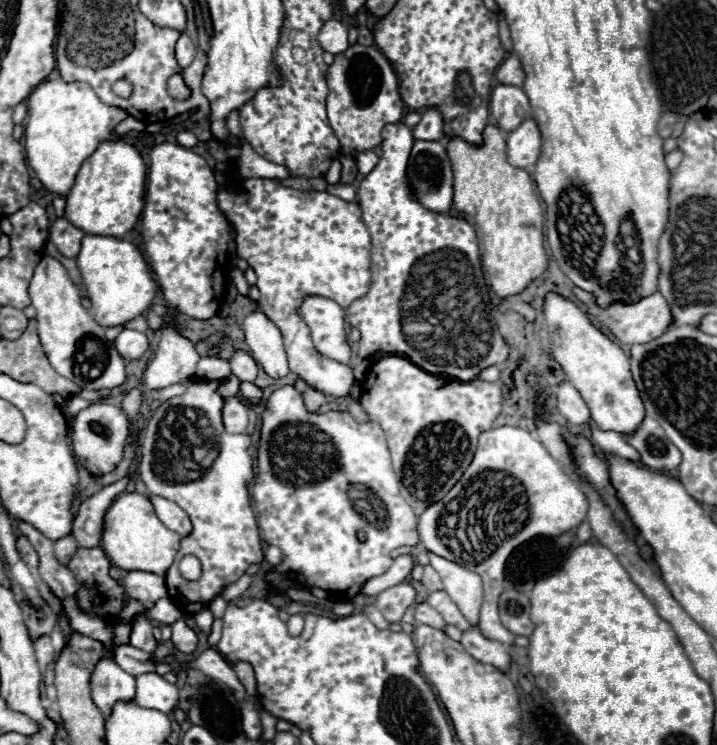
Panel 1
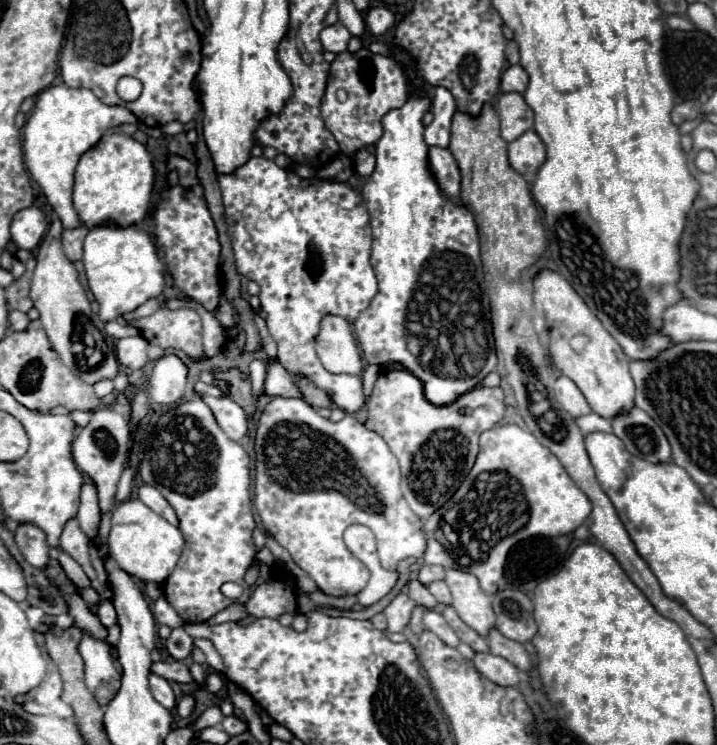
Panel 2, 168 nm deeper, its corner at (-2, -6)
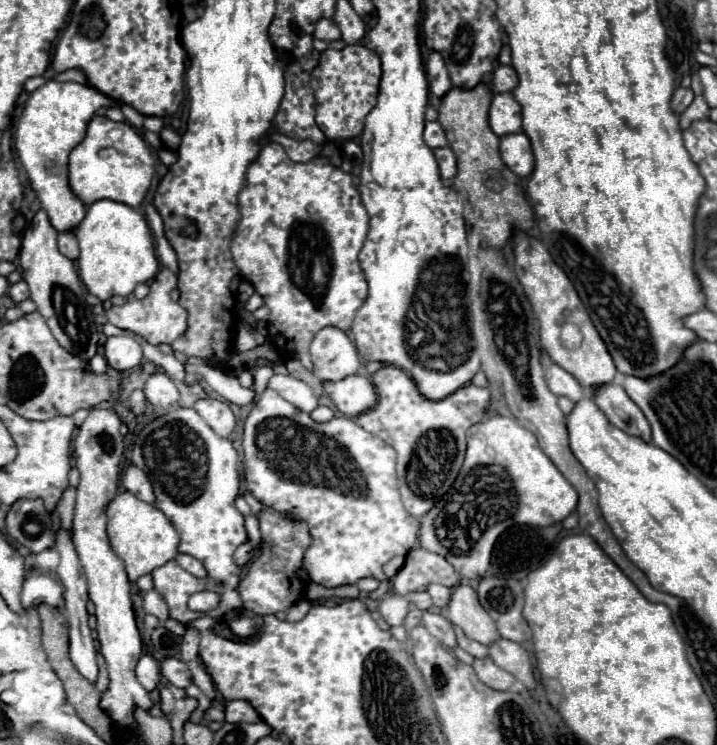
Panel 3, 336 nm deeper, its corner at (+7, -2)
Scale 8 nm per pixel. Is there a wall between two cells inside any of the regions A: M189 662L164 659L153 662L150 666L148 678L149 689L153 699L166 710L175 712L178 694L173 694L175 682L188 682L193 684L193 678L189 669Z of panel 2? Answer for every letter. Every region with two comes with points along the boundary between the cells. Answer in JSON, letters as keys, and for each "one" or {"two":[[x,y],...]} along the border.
{"A":{"two":[[150,674],[160,675],[173,684]]}}

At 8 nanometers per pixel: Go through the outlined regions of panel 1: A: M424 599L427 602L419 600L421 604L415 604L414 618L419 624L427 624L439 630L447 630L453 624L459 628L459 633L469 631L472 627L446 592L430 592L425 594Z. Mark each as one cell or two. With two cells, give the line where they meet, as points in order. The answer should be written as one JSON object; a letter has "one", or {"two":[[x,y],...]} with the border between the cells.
{"A":{"two":[[426,602],[440,615],[447,627]]}}

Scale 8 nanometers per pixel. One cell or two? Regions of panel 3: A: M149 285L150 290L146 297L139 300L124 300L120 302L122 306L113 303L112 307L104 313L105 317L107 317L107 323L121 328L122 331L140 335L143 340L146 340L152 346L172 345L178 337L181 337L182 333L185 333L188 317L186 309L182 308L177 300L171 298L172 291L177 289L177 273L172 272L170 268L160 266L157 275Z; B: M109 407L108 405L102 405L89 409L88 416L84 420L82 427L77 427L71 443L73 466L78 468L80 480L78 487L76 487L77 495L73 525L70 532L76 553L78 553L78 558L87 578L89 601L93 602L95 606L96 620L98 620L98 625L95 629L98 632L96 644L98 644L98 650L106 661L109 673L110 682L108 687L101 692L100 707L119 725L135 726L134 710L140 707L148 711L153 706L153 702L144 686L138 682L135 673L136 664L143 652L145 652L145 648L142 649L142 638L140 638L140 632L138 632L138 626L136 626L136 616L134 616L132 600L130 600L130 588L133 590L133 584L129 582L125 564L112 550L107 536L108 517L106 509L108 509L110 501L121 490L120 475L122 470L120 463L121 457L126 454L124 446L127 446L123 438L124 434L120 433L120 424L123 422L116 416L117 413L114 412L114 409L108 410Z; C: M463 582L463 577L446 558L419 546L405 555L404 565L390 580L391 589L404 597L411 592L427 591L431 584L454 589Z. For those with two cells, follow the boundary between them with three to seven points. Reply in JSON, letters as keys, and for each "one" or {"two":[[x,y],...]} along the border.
{"A":"one","B":"one","C":"one"}

